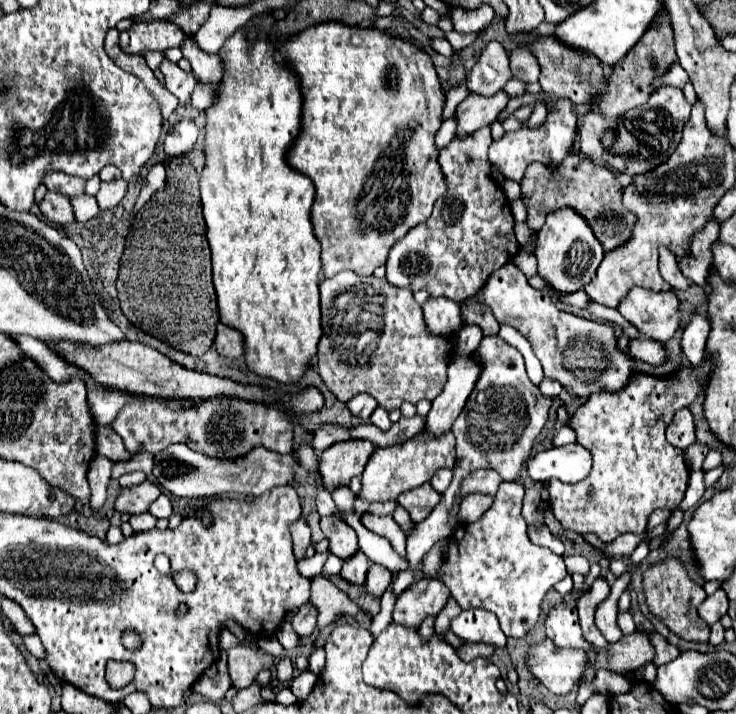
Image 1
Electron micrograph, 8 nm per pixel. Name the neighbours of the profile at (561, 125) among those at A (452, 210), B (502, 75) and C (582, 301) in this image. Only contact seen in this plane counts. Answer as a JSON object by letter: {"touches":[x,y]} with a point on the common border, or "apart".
{"A":{"touches":[488,152]},"B":"apart","C":"apart"}

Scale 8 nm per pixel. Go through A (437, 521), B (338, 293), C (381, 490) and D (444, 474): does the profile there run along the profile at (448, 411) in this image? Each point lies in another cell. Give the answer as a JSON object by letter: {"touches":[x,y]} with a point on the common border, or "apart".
{"A":{"touches":[470,392]},"B":{"touches":[447,377]},"C":{"touches":[435,436]},"D":"apart"}

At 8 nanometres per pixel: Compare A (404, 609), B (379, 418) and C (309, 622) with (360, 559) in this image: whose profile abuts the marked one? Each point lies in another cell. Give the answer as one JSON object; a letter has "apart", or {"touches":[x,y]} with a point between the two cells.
{"A":"apart","B":"apart","C":"apart"}

